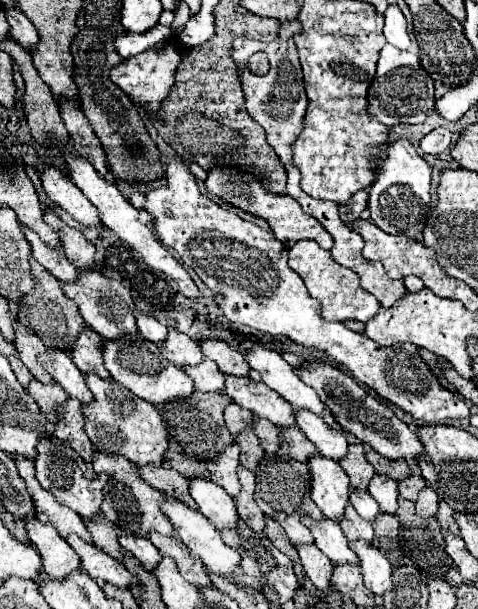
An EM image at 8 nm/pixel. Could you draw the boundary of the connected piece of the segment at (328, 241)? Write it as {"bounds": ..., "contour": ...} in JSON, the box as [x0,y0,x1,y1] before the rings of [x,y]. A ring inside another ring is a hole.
{"bounds":[204,166,334,250],"contour":[[[214,166],[214,168],[208,170],[208,178],[206,178],[204,186],[206,186],[206,190],[210,194],[222,198],[224,202],[228,202],[228,204],[232,204],[232,206],[236,206],[236,208],[240,208],[240,210],[244,210],[248,214],[264,218],[270,224],[276,240],[280,240],[288,248],[292,244],[296,244],[298,240],[304,240],[304,238],[318,242],[324,250],[330,250],[332,244],[334,244],[332,236],[326,232],[326,228],[316,218],[304,214],[300,204],[292,196],[288,196],[288,194],[278,196],[278,194],[266,190],[262,186],[262,180],[258,176],[254,176],[254,174],[250,174],[250,172],[240,172],[240,170],[228,168],[228,166]]]}

